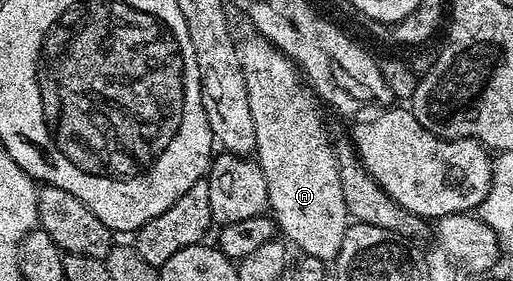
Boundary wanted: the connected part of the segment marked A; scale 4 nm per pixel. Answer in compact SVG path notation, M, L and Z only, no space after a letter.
M250 34L250 38L240 39L239 42L241 67L247 80L247 104L251 104L251 116L255 123L255 161L261 167L263 180L267 180L271 217L276 229L280 233L282 230L286 234L284 237L290 243L293 241L301 254L319 256L326 260L336 259L351 219L347 200L343 200L343 184L337 167L335 146L332 141L329 143L329 134L321 119L322 107L291 59L281 50L276 50L260 34Z

